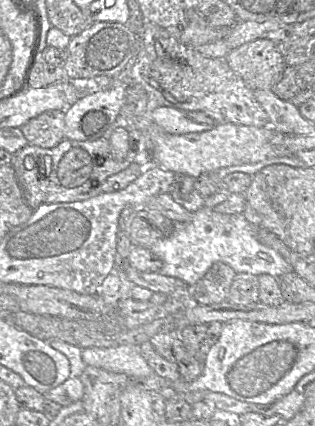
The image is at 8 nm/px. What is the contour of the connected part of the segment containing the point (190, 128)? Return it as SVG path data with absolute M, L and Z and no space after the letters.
M158 107L151 113L152 121L164 131L174 135L200 133L212 129L210 125L192 121L181 111L171 107Z

